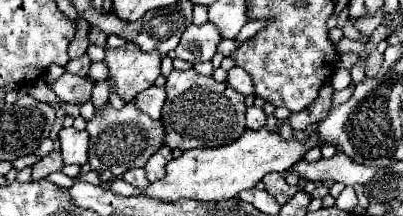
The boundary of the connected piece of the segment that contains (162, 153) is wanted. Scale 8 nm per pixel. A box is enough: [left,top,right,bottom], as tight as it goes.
[145,146,173,182]

